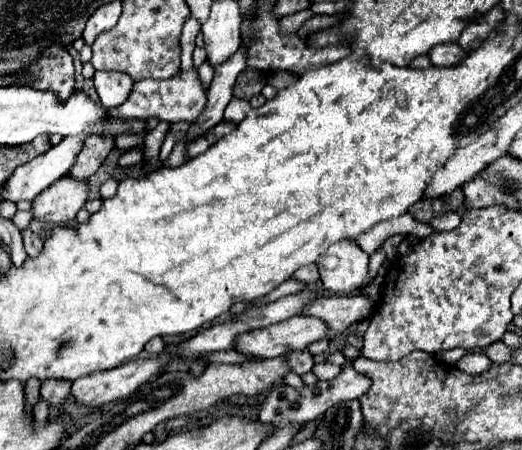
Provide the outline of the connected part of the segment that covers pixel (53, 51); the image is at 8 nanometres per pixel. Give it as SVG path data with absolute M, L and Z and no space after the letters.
M52 44L42 52L42 58L26 70L36 76L36 90L52 90L60 98L68 98L74 92L74 66L72 56L62 44Z

